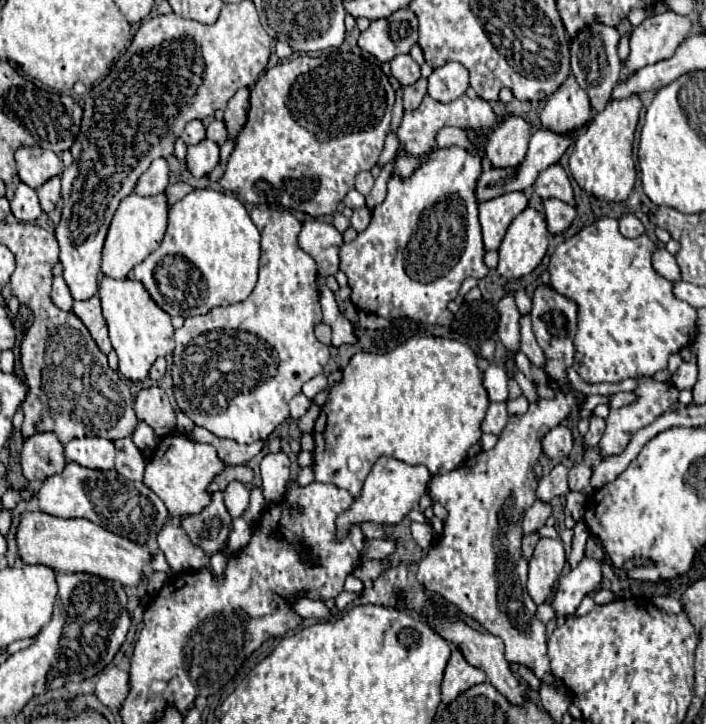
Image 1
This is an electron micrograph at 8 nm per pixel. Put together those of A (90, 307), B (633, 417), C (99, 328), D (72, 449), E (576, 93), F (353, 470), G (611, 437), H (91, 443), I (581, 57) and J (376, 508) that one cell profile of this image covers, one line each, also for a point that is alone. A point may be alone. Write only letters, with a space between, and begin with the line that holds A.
A C
B G
D H
E
F
I
J

